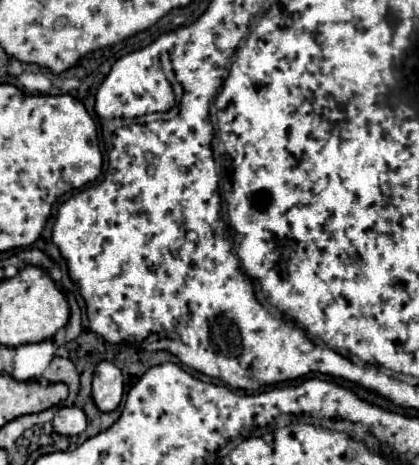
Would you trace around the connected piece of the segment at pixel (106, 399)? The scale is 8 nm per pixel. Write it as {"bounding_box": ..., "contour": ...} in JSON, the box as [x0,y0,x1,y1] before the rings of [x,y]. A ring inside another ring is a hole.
{"bounding_box":[93,361,123,411],"contour":[[[101,361],[93,375],[93,401],[99,411],[117,409],[123,399],[123,375],[111,361]]]}

